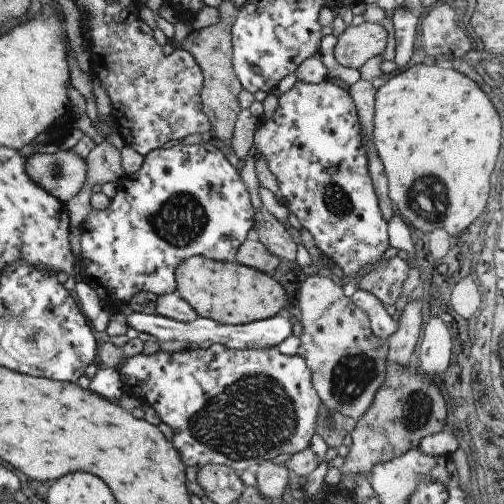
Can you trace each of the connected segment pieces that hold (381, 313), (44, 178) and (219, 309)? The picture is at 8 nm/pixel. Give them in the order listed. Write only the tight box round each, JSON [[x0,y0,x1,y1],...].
[[350,289,398,339],[25,147,85,203],[176,255,287,325]]

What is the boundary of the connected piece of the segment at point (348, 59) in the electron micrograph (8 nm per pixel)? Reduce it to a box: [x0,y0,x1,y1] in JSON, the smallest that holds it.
[333,21,387,69]

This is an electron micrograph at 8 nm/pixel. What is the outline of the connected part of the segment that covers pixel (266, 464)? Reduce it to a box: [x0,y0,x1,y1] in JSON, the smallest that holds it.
[254,460,291,502]

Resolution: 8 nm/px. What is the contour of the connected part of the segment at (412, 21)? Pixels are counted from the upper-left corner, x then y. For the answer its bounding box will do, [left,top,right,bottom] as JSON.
[391,8,418,68]

